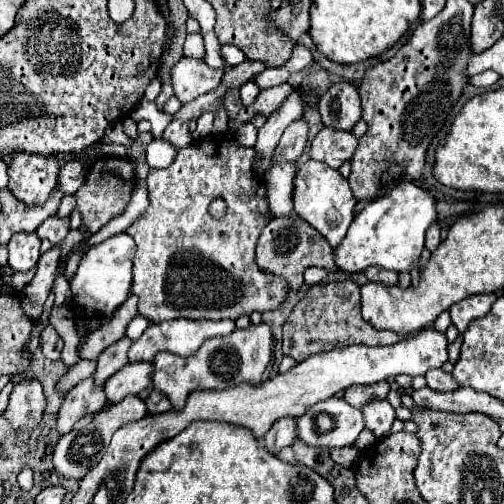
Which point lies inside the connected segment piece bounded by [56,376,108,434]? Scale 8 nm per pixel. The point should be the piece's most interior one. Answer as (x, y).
(86, 397)

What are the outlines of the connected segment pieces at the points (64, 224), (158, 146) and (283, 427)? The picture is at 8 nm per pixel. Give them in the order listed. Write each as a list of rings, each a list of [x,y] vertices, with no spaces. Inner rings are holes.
[[[54,214],[54,216],[44,220],[44,224],[36,230],[36,234],[40,238],[48,238],[52,244],[60,244],[66,238],[68,230],[70,230],[70,216],[60,218]]]
[[[154,138],[146,148],[146,162],[150,168],[166,168],[174,162],[174,156],[178,154],[176,146],[172,146],[164,138]]]
[[[282,418],[278,420],[264,436],[264,442],[266,442],[266,448],[272,452],[272,454],[280,454],[282,448],[288,448],[290,444],[294,444],[296,440],[296,420],[294,418]]]

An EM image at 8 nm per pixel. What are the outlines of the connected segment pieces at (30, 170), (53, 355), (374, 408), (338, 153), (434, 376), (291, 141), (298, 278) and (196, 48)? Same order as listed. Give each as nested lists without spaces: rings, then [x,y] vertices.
[[[14,152],[8,166],[8,188],[18,200],[26,204],[44,204],[48,194],[56,188],[60,158],[38,156],[32,152]]]
[[[48,324],[42,334],[40,334],[40,350],[44,352],[46,358],[50,360],[56,360],[60,358],[60,352],[62,352],[62,338],[60,334],[56,332],[56,328],[52,324]]]
[[[376,400],[374,404],[370,402],[368,406],[364,406],[364,422],[366,428],[378,438],[386,438],[392,430],[392,422],[396,420],[396,412],[394,408],[386,402],[386,400]]]
[[[324,128],[312,140],[310,158],[328,164],[330,168],[340,168],[348,162],[358,146],[358,138],[352,132],[338,132],[334,128]]]
[[[442,368],[426,372],[426,384],[436,392],[452,392],[454,388],[460,388],[460,384],[454,382],[454,376]]]
[[[298,118],[284,130],[272,162],[298,160],[306,148],[306,142],[308,142],[308,122],[306,118]]]
[[[272,218],[260,234],[260,242],[256,246],[256,258],[258,258],[258,266],[264,272],[284,276],[290,284],[290,290],[298,290],[304,284],[302,274],[308,266],[322,266],[328,268],[330,272],[338,272],[328,240],[324,240],[324,236],[320,236],[320,232],[316,232],[316,228],[312,228],[302,218],[296,220]]]
[[[188,34],[186,42],[184,42],[184,56],[196,58],[196,60],[204,60],[204,42],[202,42],[202,34]]]

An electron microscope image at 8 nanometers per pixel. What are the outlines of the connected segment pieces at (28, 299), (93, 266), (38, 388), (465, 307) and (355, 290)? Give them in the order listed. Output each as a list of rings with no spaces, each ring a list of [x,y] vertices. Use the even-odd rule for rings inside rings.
[[[52,246],[42,256],[42,264],[38,264],[34,280],[22,290],[22,308],[30,320],[38,320],[42,314],[42,306],[48,298],[48,292],[54,284],[58,262],[60,262],[60,246]]]
[[[116,234],[108,240],[104,240],[102,244],[92,246],[82,256],[78,272],[70,282],[74,302],[86,310],[94,310],[94,312],[112,316],[114,310],[130,296],[134,252],[136,252],[136,244],[128,234]]]
[[[30,378],[14,386],[14,392],[10,396],[10,404],[4,416],[16,430],[28,432],[38,428],[38,424],[42,422],[44,408],[46,408],[46,398],[42,394],[42,384],[40,380]]]
[[[490,292],[490,294],[474,294],[474,296],[468,296],[466,300],[460,300],[458,304],[454,304],[450,308],[452,324],[456,324],[456,328],[460,332],[464,332],[466,326],[474,318],[480,318],[480,316],[484,316],[490,310],[490,306],[494,304],[494,300],[496,300],[494,292]]]
[[[354,280],[342,282],[320,282],[308,288],[302,302],[292,310],[290,318],[284,324],[282,350],[286,356],[292,356],[296,362],[306,360],[312,354],[334,350],[338,346],[382,346],[396,344],[402,340],[398,334],[388,330],[374,330],[360,316],[360,286]]]

